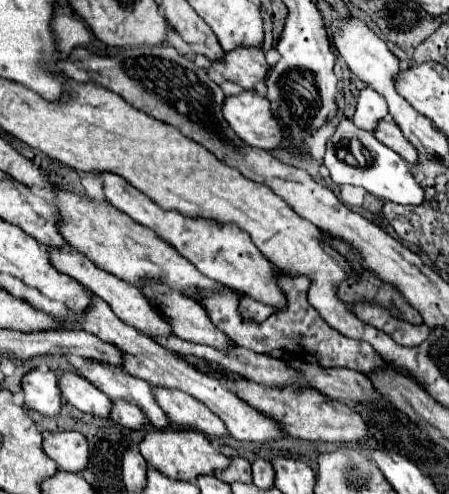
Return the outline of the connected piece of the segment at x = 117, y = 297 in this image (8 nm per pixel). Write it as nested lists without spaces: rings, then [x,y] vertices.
[[[48,248],[48,256],[50,256],[52,266],[58,268],[58,272],[64,272],[66,276],[70,276],[70,278],[78,280],[82,286],[86,286],[92,294],[100,296],[114,310],[114,314],[120,320],[124,320],[126,324],[134,326],[136,330],[140,330],[146,336],[166,336],[166,334],[170,334],[168,324],[162,320],[162,316],[158,316],[158,310],[152,306],[152,302],[138,288],[134,288],[132,284],[126,284],[124,280],[116,278],[114,274],[98,268],[92,260],[88,260],[84,254],[80,254],[76,250],[70,250],[70,248]]]

